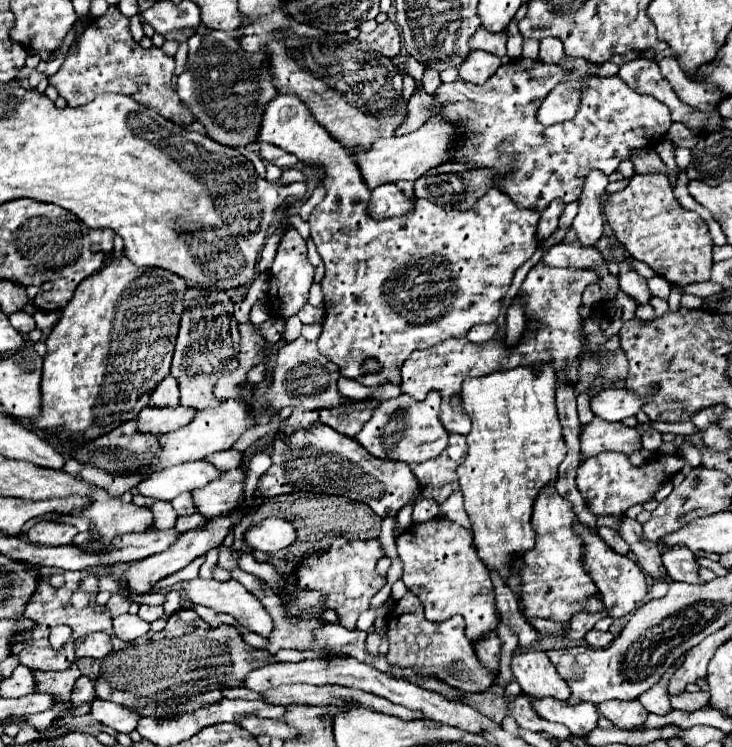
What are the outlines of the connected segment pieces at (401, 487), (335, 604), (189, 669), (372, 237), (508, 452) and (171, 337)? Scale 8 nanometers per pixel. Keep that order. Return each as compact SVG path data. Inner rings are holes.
M313 426L309 432L297 430L285 440L273 442L271 452L273 466L263 474L255 490L251 504L261 502L263 496L279 496L289 492L319 492L319 494L339 494L357 502L365 502L371 510L381 516L395 516L405 504L413 502L419 494L419 482L411 472L409 464L381 460L371 456L357 440L335 432L329 426Z
M335 536L327 550L303 556L293 576L299 590L319 590L323 594L323 606L333 608L339 614L341 624L355 630L359 614L369 608L373 596L385 586L385 578L375 572L375 564L381 556L385 556L385 552L377 540L347 540Z
M177 610L175 614L171 614L171 618L167 620L167 626L161 632L149 632L149 636L131 640L131 642L121 642L117 638L113 638L113 652L107 654L107 658L101 660L93 660L93 658L79 658L79 670L81 674L85 674L87 678L91 678L91 682L95 684L95 692L99 700L109 700L121 706L127 706L131 710L135 710L139 714L139 718L149 716L149 718L171 718L171 716L181 716L187 712L193 712L197 708L203 708L207 704L217 704L221 702L223 690L221 688L243 688L243 678L247 676L247 672L265 666L269 662L275 662L275 656L269 654L267 650L257 650L251 648L247 642L243 642L241 634L237 632L237 628L233 626L219 626L219 638L211 638L209 632L209 624L203 622L195 610ZM139 678L153 678L153 688L161 688L159 692L151 692L151 694L141 694L139 692Z
M277 94L271 100L267 114L263 114L259 142L271 142L295 154L313 170L325 170L323 186L327 188L327 196L309 216L311 238L325 262L325 278L321 280L325 318L317 346L321 354L339 366L341 376L353 378L365 386L377 388L381 384L401 384L399 366L413 350L431 348L449 338L463 338L471 326L495 322L515 270L537 250L537 224L541 214L537 210L517 206L497 188L489 190L471 210L465 212L447 212L441 206L419 198L411 214L383 220L371 218L367 212L371 192L353 154L331 138L331 134L313 118L311 110L303 106L303 100L295 94ZM365 356L375 356L379 360L379 374L365 374L361 370Z
M545 362L541 366L529 364L511 370L497 370L479 378L465 378L461 386L461 404L471 418L471 432L467 434L469 452L457 470L465 510L473 524L479 558L487 568L495 568L503 578L507 578L509 560L535 546L535 532L529 522L531 502L535 500L535 494L539 494L539 486L557 478L557 466L567 452L555 406L555 368L551 362Z
M113 252L99 272L91 274L77 286L75 298L71 298L71 302L63 308L59 322L45 340L47 356L43 360L41 380L43 414L33 420L33 424L47 432L59 430L63 440L83 442L137 418L149 404L155 386L169 374L179 322L185 310L185 292L187 282L177 274L163 268L137 268L125 252L121 252L119 258Z

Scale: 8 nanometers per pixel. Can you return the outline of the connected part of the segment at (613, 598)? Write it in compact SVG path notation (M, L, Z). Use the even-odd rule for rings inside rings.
M579 520L573 522L573 532L583 540L581 564L587 570L587 574L593 578L595 586L599 588L599 592L603 596L603 604L607 606L609 616L619 618L619 616L625 616L625 614L633 612L637 606L641 606L645 596L647 596L647 580L645 580L645 574L643 574L641 566L635 564L631 558L611 550L597 532L587 528Z

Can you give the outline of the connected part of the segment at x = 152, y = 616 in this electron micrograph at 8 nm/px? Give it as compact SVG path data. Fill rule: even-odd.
M141 604L139 606L139 618L145 620L145 622L155 622L159 618L163 618L163 606L147 606L147 604Z

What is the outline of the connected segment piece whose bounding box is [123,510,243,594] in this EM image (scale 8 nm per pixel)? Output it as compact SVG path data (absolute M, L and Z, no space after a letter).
M239 510L239 514L231 514L231 518L211 518L209 524L207 524L205 528L185 532L183 538L181 538L181 542L177 542L171 550L165 550L165 552L153 554L153 556L149 556L149 558L139 560L139 562L131 562L129 568L127 568L125 574L123 574L123 582L127 584L127 590L137 592L137 594L147 594L147 592L151 592L153 586L155 586L161 578L167 578L167 576L179 572L181 568L185 568L187 564L191 564L195 558L199 558L199 556L207 554L211 548L219 546L219 544L225 540L229 528L235 526L235 524L239 522L241 514L243 514L243 510Z

